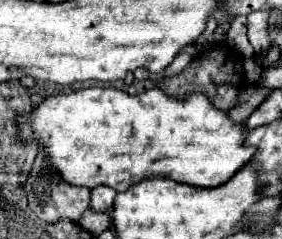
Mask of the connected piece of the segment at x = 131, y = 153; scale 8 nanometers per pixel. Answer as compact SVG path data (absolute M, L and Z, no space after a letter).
M87 88L43 100L39 108L21 118L19 124L23 128L21 136L25 136L25 140L35 140L45 150L49 164L65 176L65 182L85 188L105 184L117 192L129 190L129 186L145 176L165 176L191 186L215 188L231 180L257 152L255 146L245 144L245 122L233 122L227 112L217 110L201 92L189 92L185 98L173 98L159 88L151 88L137 96L117 88Z

